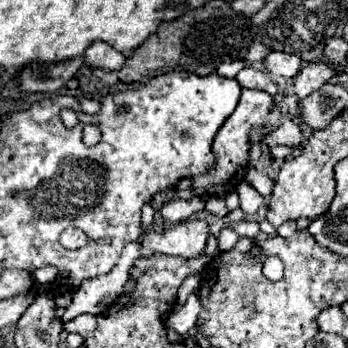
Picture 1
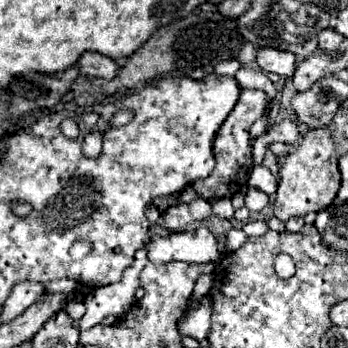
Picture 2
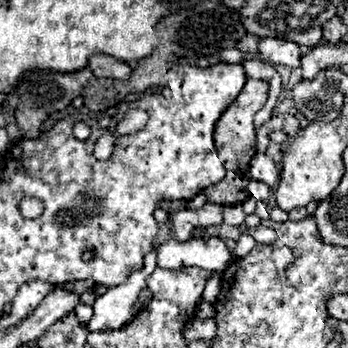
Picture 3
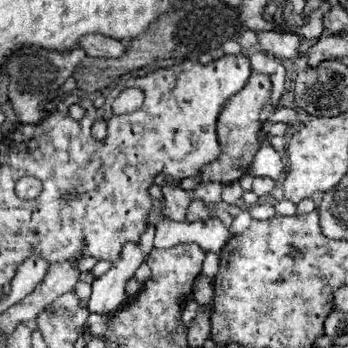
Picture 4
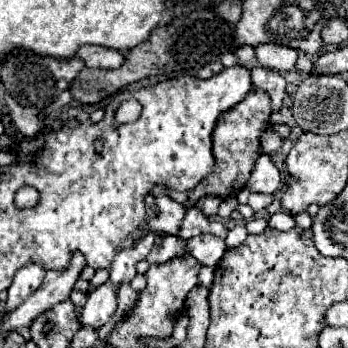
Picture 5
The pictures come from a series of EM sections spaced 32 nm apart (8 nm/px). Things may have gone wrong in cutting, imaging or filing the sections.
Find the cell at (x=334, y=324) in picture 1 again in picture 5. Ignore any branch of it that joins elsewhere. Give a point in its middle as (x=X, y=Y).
(x=347, y=315)

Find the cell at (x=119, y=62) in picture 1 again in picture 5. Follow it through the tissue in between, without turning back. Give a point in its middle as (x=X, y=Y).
(x=97, y=57)

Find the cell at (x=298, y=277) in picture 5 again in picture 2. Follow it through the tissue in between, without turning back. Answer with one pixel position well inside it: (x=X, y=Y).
(x=273, y=322)

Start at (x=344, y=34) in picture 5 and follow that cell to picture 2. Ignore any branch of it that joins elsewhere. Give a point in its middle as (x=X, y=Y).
(x=330, y=41)

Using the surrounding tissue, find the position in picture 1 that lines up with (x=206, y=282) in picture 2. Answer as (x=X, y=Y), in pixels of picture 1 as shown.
(x=194, y=279)

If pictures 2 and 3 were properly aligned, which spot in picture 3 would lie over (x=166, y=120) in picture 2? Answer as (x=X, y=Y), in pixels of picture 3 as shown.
(x=179, y=126)

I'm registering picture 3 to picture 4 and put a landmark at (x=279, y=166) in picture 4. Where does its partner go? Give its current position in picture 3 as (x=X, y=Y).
(x=273, y=172)

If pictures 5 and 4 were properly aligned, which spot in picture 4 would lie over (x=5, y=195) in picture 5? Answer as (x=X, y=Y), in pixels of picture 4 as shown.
(x=7, y=185)

